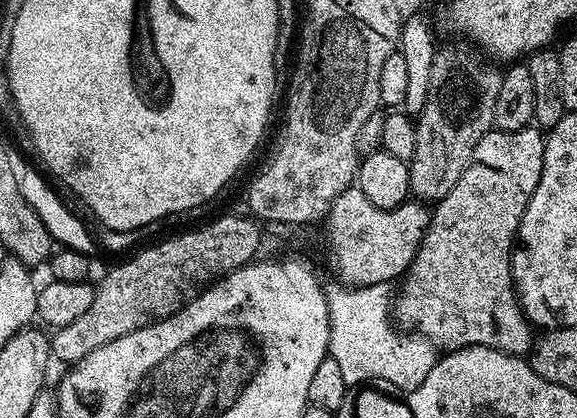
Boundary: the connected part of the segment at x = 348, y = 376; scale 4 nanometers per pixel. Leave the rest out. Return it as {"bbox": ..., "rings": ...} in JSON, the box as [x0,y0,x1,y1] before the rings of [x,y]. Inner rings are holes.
{"bbox":[325,284,440,395],"rings":[[[389,284],[384,285],[338,285],[325,286],[326,302],[328,303],[328,327],[330,328],[330,348],[328,356],[340,367],[344,374],[347,387],[354,387],[361,381],[373,383],[376,379],[384,379],[392,383],[395,391],[409,395],[428,376],[428,371],[437,363],[440,353],[433,343],[426,337],[413,331],[403,331],[392,320],[392,289]]]}

